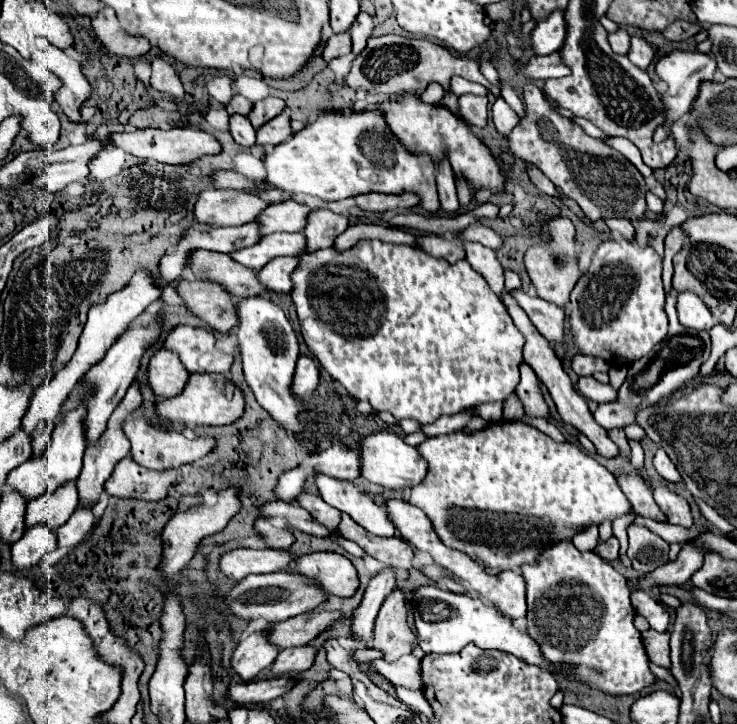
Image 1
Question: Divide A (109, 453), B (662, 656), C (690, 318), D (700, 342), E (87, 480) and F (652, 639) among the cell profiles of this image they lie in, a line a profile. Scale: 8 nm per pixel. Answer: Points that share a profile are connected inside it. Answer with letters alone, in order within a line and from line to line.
A E
B F
C
D

